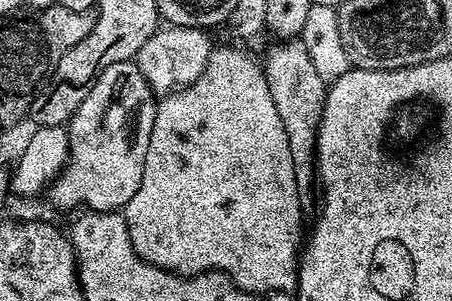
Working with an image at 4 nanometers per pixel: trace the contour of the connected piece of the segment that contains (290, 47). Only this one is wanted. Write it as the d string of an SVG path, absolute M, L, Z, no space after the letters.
M277 41L277 44L263 58L265 80L271 89L271 101L275 101L275 109L279 113L279 121L283 121L283 133L287 133L287 145L291 145L291 161L295 165L295 181L297 191L302 200L309 201L315 195L315 164L317 162L317 130L325 108L325 92L327 80L315 69L315 61L311 61L311 53L307 53L307 45L303 41Z

